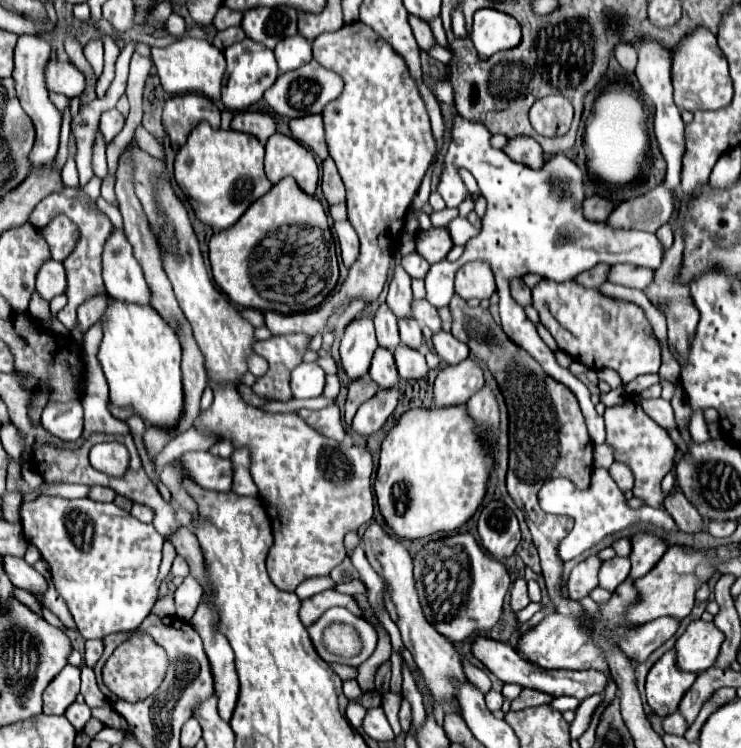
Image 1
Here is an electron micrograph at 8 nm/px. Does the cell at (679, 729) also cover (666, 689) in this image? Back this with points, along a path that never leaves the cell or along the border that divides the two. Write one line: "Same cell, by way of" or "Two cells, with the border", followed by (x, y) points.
Two cells, with the border (664, 719), (667, 716), (670, 716), (671, 714), (674, 714), (676, 711), (678, 711)

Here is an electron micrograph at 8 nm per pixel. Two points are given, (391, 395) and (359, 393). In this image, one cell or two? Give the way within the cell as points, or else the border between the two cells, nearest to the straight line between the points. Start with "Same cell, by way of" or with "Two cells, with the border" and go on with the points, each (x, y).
Two cells, with the border (350, 429), (353, 418), (355, 417), (355, 414), (357, 413), (359, 406), (362, 406), (369, 398), (375, 396), (375, 394), (380, 389)

